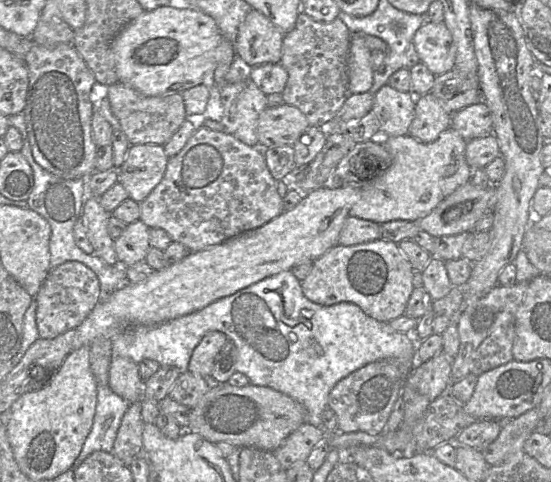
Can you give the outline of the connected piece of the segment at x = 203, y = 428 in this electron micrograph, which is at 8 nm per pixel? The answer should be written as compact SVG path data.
M221 383L210 388L191 408L189 425L183 430L197 433L213 444L225 441L235 447L253 447L273 452L305 420L304 407L273 388L253 384L237 387Z

